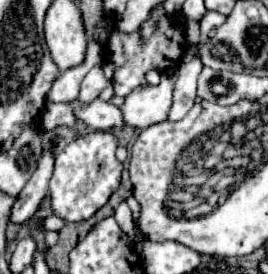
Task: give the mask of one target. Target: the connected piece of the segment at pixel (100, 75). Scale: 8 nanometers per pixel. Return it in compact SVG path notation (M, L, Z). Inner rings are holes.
M99 63L95 65L87 77L81 83L81 93L79 93L79 101L89 103L93 99L99 97L99 93L111 85L111 77L113 77L115 67L111 63Z

